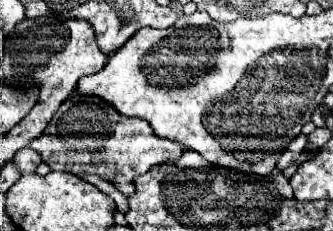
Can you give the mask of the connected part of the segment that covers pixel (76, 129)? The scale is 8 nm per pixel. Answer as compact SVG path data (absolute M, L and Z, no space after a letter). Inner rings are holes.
M69 97L53 115L47 129L31 141L31 149L37 151L51 169L69 171L75 175L99 175L113 183L125 197L135 195L133 179L155 165L177 161L183 155L183 147L171 139L161 139L153 133L151 125L141 119L119 115L115 107L103 103L99 97Z

